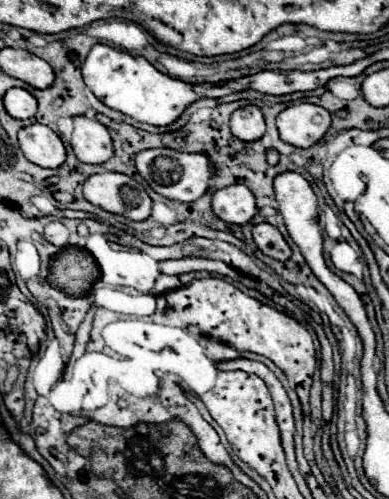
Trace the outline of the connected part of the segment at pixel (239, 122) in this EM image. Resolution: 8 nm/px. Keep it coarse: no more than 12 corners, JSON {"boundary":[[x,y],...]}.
{"boundary":[[256,105],[236,109],[230,119],[232,135],[246,143],[266,131]]}

